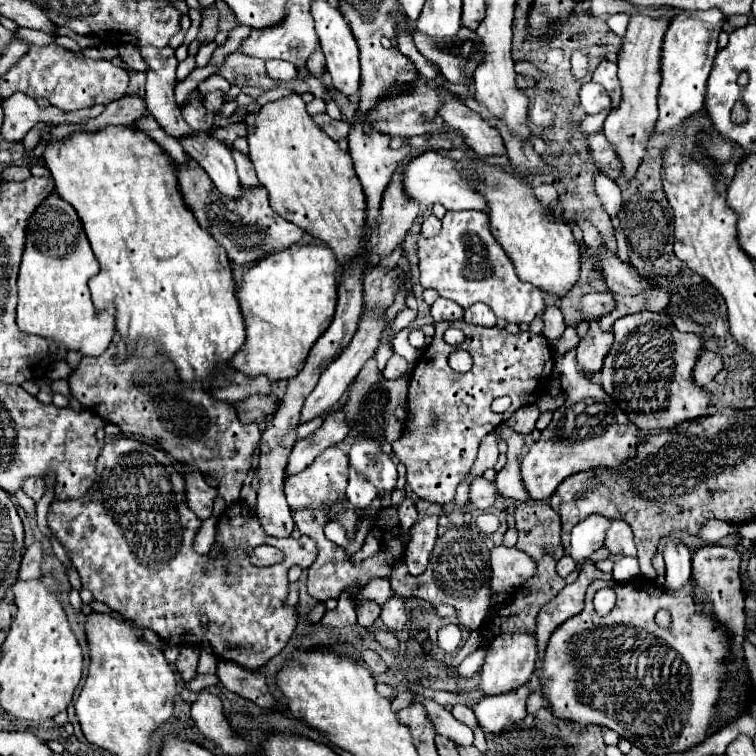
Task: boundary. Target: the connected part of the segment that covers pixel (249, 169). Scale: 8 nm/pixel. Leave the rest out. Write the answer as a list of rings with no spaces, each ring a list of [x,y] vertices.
[[[232,151],[232,157],[236,161],[236,167],[238,167],[238,175],[240,175],[240,183],[244,189],[256,189],[260,187],[260,181],[256,177],[256,171],[250,163],[250,159],[238,151]]]

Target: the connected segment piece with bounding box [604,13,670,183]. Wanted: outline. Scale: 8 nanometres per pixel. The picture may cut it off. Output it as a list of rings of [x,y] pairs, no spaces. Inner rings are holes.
[[[634,15],[628,23],[628,31],[624,35],[624,43],[622,43],[622,49],[618,53],[618,79],[622,83],[622,103],[620,107],[612,109],[612,113],[608,115],[606,123],[604,123],[604,135],[608,137],[608,141],[614,145],[620,161],[622,161],[622,177],[618,179],[618,183],[622,181],[630,181],[642,161],[642,157],[646,155],[646,145],[648,145],[648,139],[650,139],[650,133],[654,131],[654,125],[656,125],[656,119],[658,119],[658,105],[656,105],[656,99],[658,99],[658,85],[660,85],[660,53],[662,53],[662,39],[664,39],[664,33],[668,29],[668,21],[666,19],[652,19],[652,17],[646,17],[646,15]]]

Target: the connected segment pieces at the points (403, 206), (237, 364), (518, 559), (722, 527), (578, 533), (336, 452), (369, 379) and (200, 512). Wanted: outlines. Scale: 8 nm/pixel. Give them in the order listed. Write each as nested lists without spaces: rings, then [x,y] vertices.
[[[400,171],[392,175],[390,185],[384,191],[380,215],[378,215],[378,255],[388,255],[404,239],[414,219],[418,217],[418,203],[412,203],[400,187]]]
[[[292,245],[284,251],[276,251],[276,255],[268,255],[268,259],[260,259],[254,263],[236,285],[236,299],[246,325],[246,341],[230,359],[230,365],[246,375],[266,375],[272,381],[294,377],[316,339],[328,329],[334,311],[336,311],[336,277],[338,277],[338,261],[330,247],[326,245]]]
[[[494,547],[492,549],[492,581],[494,593],[502,593],[520,587],[526,579],[536,573],[536,561],[516,547]]]
[[[712,519],[712,521],[708,521],[708,523],[700,529],[698,537],[700,537],[704,543],[716,543],[716,541],[720,541],[722,537],[732,535],[732,533],[738,533],[738,525],[736,525],[736,523],[726,523],[726,521]]]
[[[592,513],[582,523],[572,529],[570,557],[576,561],[584,561],[588,555],[598,551],[604,545],[604,535],[608,531],[610,519]]]
[[[330,447],[326,449],[322,455],[316,457],[316,461],[306,467],[304,471],[296,473],[296,475],[286,475],[286,481],[284,481],[284,493],[286,493],[286,499],[288,499],[288,505],[292,509],[318,509],[318,507],[332,507],[330,511],[330,519],[340,523],[344,529],[346,529],[346,535],[348,539],[354,537],[354,527],[358,523],[358,515],[354,511],[348,511],[340,505],[338,501],[338,495],[344,495],[344,489],[348,485],[348,457],[346,453],[340,449],[340,447]]]
[[[370,359],[358,373],[356,381],[350,385],[350,397],[348,397],[346,405],[342,407],[348,417],[348,423],[352,425],[352,437],[354,439],[372,439],[376,443],[396,441],[402,435],[402,423],[396,421],[394,409],[398,405],[406,403],[406,393],[408,393],[408,379],[404,379],[404,377],[400,381],[384,379],[376,367],[376,359]]]
[[[184,467],[184,481],[186,481],[186,501],[188,507],[204,521],[212,515],[212,505],[216,499],[216,489],[210,487],[200,471],[194,467]]]

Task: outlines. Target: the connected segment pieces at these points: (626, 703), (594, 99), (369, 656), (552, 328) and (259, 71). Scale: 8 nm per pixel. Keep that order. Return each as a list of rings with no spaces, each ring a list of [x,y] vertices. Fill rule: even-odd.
[[[638,575],[628,583],[618,581],[594,581],[586,593],[586,607],[580,615],[568,619],[560,625],[548,643],[546,657],[542,661],[542,683],[544,697],[550,701],[550,709],[556,717],[572,719],[578,723],[594,723],[616,731],[622,739],[636,747],[644,747],[650,755],[682,753],[708,737],[712,723],[716,723],[716,699],[728,699],[733,694],[748,701],[752,695],[748,682],[747,665],[737,669],[731,659],[728,635],[725,628],[709,617],[700,614],[696,607],[695,583],[690,580],[688,587],[680,595],[668,595],[660,589],[656,581]],[[602,587],[616,591],[616,605],[606,615],[600,617],[594,611],[594,593]],[[658,609],[666,609],[672,615],[672,629],[666,631],[656,625],[654,615]]]
[[[594,81],[582,85],[582,89],[580,89],[580,105],[584,107],[584,111],[588,115],[596,115],[600,111],[612,109],[612,103],[610,103],[608,93],[604,91],[604,87],[600,87]]]
[[[366,651],[366,653],[364,653],[364,661],[366,661],[366,665],[370,667],[370,671],[372,671],[374,675],[380,675],[380,673],[386,673],[386,671],[388,671],[386,663],[382,663],[382,659],[380,659],[374,651]]]
[[[546,307],[544,315],[542,315],[542,321],[544,321],[542,335],[548,339],[548,343],[554,343],[556,339],[562,337],[562,333],[566,329],[566,323],[564,323],[562,311],[558,307]]]
[[[242,53],[228,55],[220,75],[228,83],[238,85],[238,87],[262,87],[262,89],[278,87],[278,81],[268,77],[262,59],[248,57],[248,55],[242,55]]]

